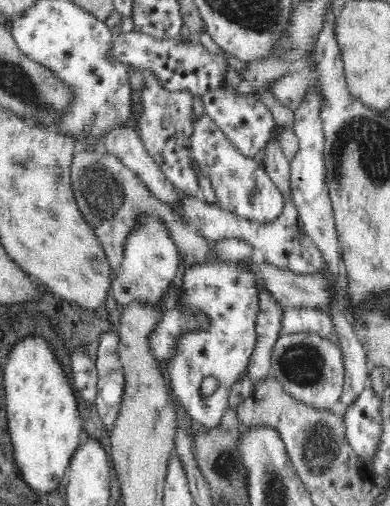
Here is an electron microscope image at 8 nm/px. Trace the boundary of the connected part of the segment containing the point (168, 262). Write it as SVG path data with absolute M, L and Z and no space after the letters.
M141 218L136 228L129 234L125 242L123 257L115 270L115 276L111 282L110 294L121 305L130 304L156 305L167 294L168 288L181 263L178 259L178 247L170 233L166 232L166 226L159 218Z

